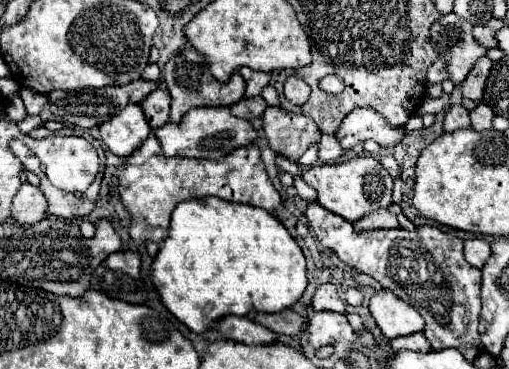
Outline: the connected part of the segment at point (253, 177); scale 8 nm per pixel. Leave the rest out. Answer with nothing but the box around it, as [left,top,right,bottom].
[116,134,282,242]

